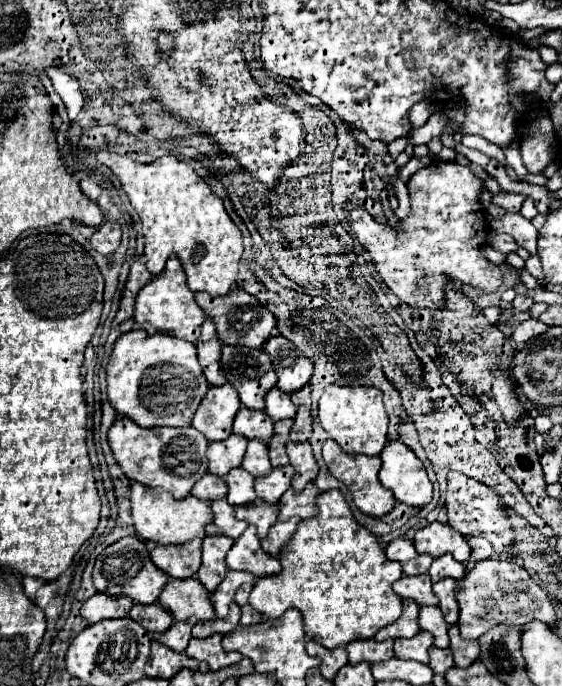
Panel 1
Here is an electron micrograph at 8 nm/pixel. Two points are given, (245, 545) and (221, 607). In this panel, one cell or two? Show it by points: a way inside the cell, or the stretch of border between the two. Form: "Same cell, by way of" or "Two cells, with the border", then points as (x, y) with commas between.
Two cells, with the border (229, 570), (249, 571), (253, 576), (255, 576), (256, 579)

